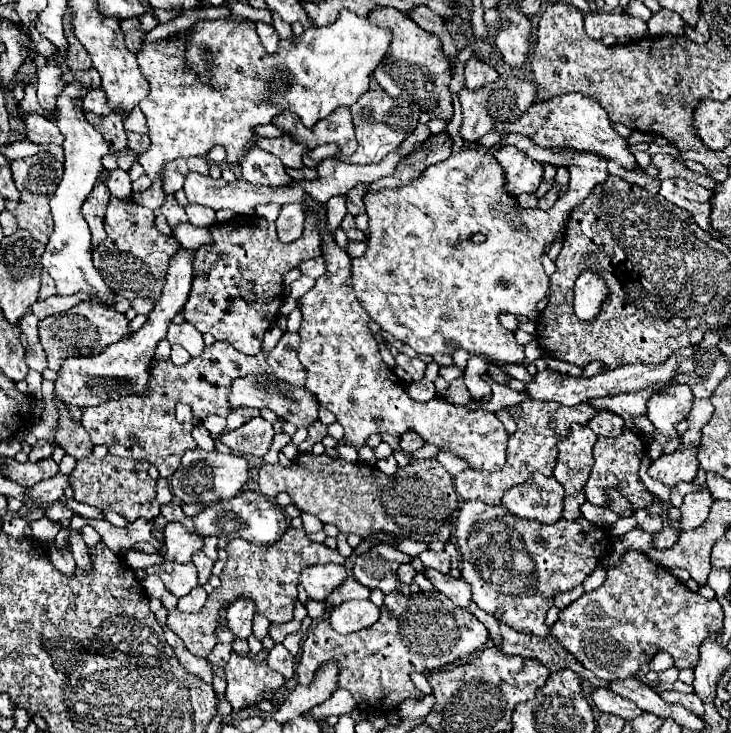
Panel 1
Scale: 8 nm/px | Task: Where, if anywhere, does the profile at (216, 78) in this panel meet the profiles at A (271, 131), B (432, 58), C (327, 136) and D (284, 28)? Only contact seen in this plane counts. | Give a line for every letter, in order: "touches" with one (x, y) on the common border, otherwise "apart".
A: touches (260, 124)
B: touches (389, 42)
C: touches (302, 121)
D: touches (287, 38)

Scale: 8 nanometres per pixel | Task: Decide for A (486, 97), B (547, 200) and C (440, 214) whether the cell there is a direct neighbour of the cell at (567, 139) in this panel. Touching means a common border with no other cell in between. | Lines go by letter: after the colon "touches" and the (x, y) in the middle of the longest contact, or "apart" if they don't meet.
A: touches (511, 121)
B: apart
C: touches (593, 152)

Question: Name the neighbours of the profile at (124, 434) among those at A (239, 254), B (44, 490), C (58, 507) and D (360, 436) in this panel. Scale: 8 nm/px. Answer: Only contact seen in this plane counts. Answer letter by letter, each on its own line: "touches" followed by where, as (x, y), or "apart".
A: touches (236, 349)
B: apart
C: apart
D: touches (299, 360)

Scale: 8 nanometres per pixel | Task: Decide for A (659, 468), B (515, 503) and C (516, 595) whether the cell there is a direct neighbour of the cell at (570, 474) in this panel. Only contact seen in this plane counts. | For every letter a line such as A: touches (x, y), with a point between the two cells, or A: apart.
A: apart
B: touches (564, 490)
C: touches (571, 520)

